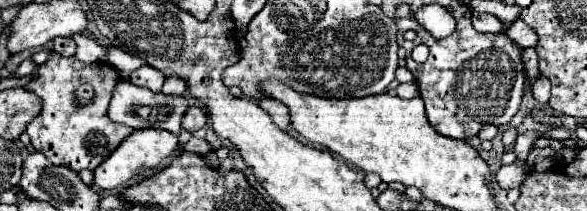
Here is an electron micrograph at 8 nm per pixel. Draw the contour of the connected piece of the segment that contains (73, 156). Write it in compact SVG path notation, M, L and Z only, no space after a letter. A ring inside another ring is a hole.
M54 52L50 60L42 64L34 74L36 74L36 80L30 82L26 88L34 90L42 98L44 106L42 106L42 112L28 124L26 132L30 136L34 150L42 152L52 164L62 164L76 172L86 168L94 170L122 144L122 140L126 140L134 132L128 126L116 124L108 118L108 104L110 104L114 86L120 78L114 66L106 62L84 64L76 56L66 58ZM80 84L90 84L94 88L92 102L88 104L76 102L74 92Z

